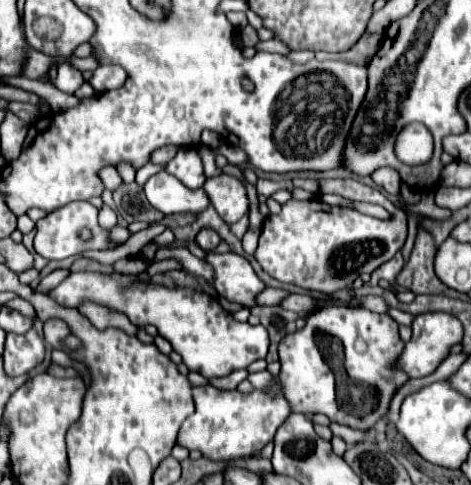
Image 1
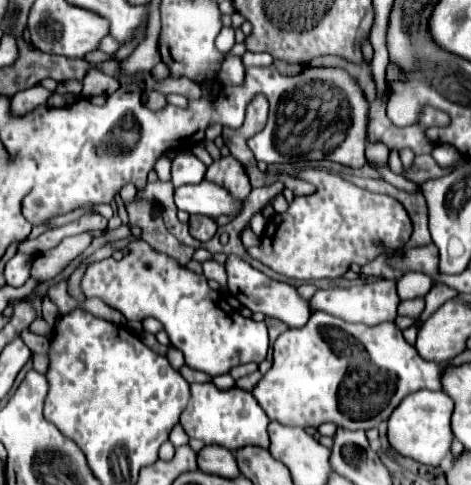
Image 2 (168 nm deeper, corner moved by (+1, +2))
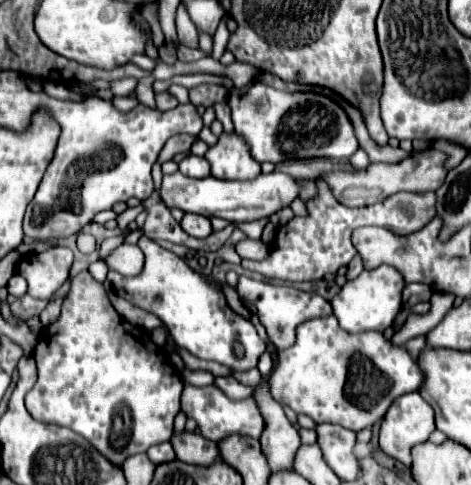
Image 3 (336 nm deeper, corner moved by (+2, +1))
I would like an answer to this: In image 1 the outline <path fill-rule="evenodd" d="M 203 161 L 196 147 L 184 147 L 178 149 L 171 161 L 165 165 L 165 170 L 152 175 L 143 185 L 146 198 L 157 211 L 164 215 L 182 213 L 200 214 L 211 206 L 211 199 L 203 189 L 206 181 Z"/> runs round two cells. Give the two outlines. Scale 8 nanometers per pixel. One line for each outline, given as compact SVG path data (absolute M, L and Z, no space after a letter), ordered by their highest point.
M196 147L178 149L178 153L165 165L165 170L189 189L203 188L207 178Z
M166 170L152 175L143 185L146 198L164 215L200 214L211 206L211 199L203 188L189 189Z

